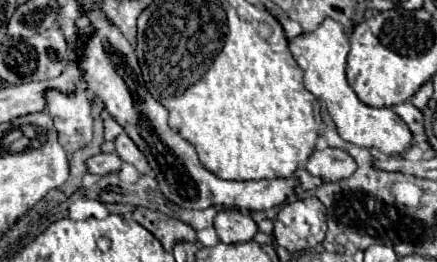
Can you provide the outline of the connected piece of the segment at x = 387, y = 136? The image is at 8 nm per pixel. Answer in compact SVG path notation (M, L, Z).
M324 19L318 29L310 33L300 33L288 41L288 49L296 63L304 69L304 87L320 101L326 103L326 109L336 123L338 135L358 147L380 149L386 155L400 157L408 147L412 133L404 127L404 121L388 107L370 107L362 103L352 87L346 81L346 57L350 53L350 35L342 23L334 19Z

